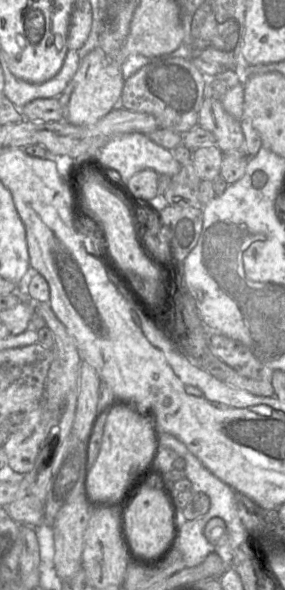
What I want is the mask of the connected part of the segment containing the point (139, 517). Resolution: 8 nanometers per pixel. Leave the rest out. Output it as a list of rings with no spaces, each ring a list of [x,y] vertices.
[[[145,485],[140,490],[126,511],[125,523],[131,546],[143,561],[159,561],[173,541],[176,527],[174,512],[169,500],[158,489]]]

